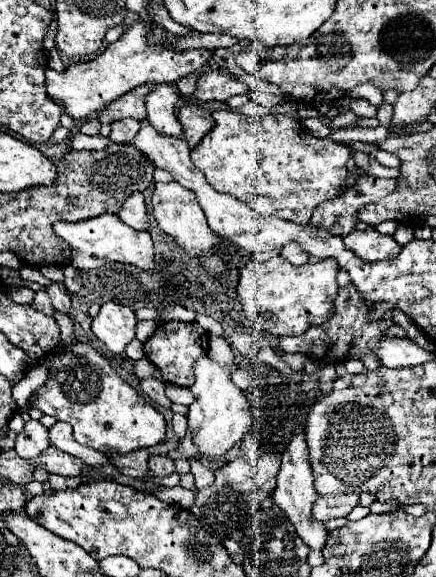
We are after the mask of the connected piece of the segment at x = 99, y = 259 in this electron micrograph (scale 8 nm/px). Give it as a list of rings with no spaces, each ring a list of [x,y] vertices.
[[[103,213],[95,219],[87,219],[87,221],[79,221],[79,223],[55,223],[53,225],[55,233],[65,239],[71,249],[73,249],[73,257],[71,257],[71,265],[77,267],[79,271],[91,271],[97,269],[105,263],[129,263],[135,265],[139,269],[155,269],[155,253],[153,253],[153,241],[151,235],[147,231],[135,231],[129,225],[125,225],[117,215],[111,213]]]

